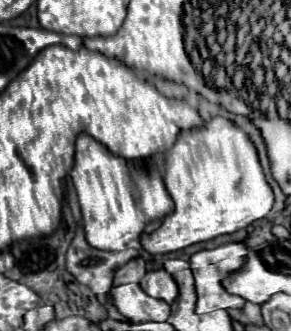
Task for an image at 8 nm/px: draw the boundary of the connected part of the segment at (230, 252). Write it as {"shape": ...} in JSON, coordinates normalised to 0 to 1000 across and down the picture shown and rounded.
{"shape":[[[784,734],[784,740],[742,746],[742,752],[680,758],[653,776],[653,807],[660,807],[660,825],[667,825],[667,849],[674,849],[667,861],[674,861],[674,897],[680,897],[674,946],[715,946],[715,940],[742,940],[742,934],[818,934],[845,915],[838,903],[777,885],[763,855],[756,855],[777,831],[790,831],[797,819],[832,807],[845,758],[852,752],[845,752],[838,734]]]}

